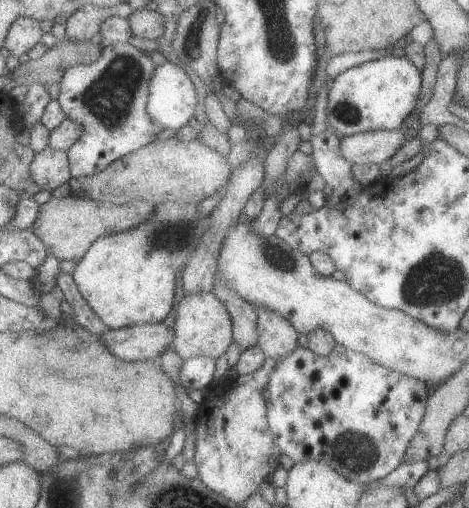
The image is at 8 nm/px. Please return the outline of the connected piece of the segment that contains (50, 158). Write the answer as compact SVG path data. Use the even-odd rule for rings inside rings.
M52 146L37 153L32 170L36 182L50 192L70 183L74 177L69 151L56 150Z

